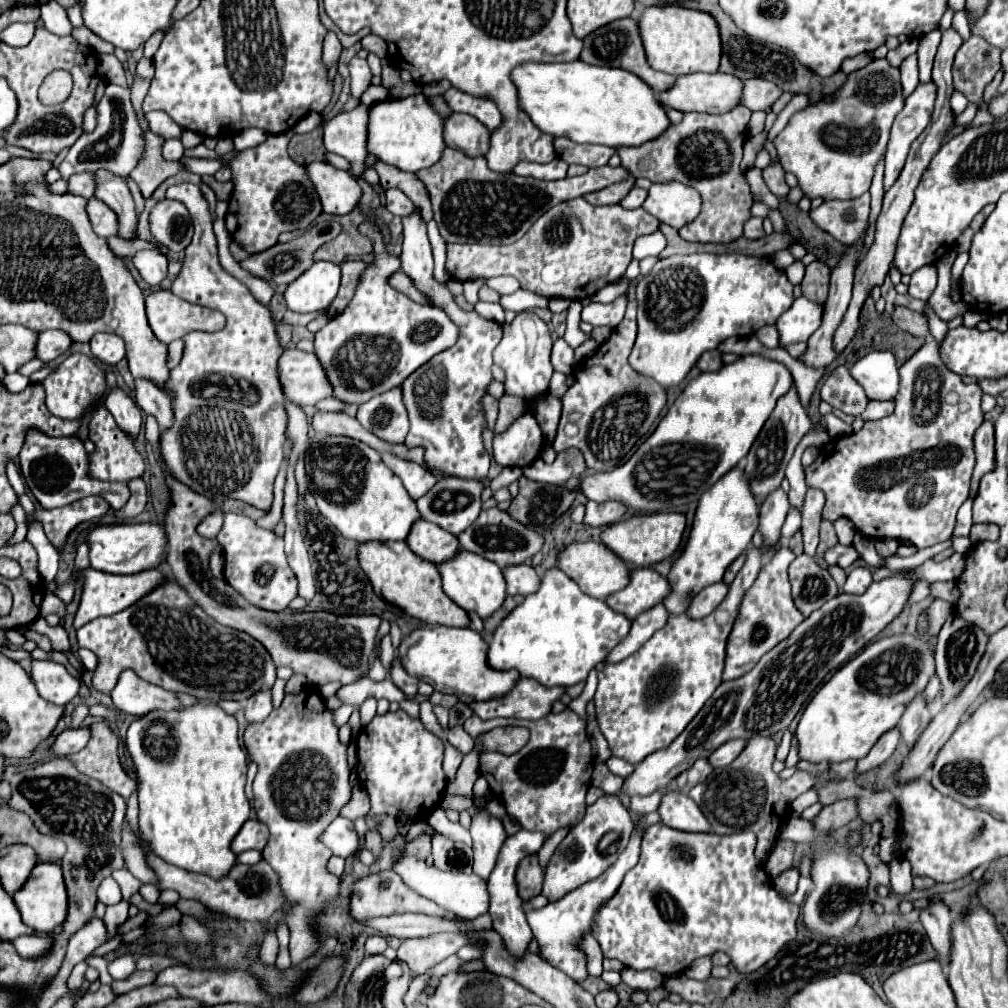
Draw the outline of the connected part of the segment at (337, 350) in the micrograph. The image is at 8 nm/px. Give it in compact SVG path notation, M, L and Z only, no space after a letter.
M364 222L359 230L372 240L374 260L360 274L354 298L344 312L314 334L314 354L326 370L334 398L356 406L368 402L376 394L398 388L416 368L444 348L456 344L458 336L456 324L448 320L444 310L416 304L388 284L388 278L400 270L400 256L386 252L378 227Z

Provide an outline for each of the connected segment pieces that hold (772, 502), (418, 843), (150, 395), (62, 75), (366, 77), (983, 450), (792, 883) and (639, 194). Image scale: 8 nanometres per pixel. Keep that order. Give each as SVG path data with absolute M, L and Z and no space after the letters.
M782 488L772 492L772 496L768 496L768 500L764 500L764 504L760 506L758 532L762 534L766 550L774 548L778 544L780 530L782 530L782 524L786 520L788 510L790 510L788 496L786 496L786 492L782 492Z
M420 834L418 838L406 842L406 850L408 850L408 854L412 854L412 856L428 858L428 856L430 856L430 850L432 850L432 846L430 846L430 836L428 836L428 834Z
M136 380L136 390L134 390L136 404L140 410L144 410L148 416L154 416L160 430L168 430L174 424L174 412L172 412L172 400L156 388L150 380Z
M54 70L39 87L38 96L46 105L58 104L70 95L72 87L73 80L70 73L64 70Z
M354 56L348 64L348 70L350 70L350 90L352 90L352 96L354 98L360 98L364 94L364 90L370 86L370 78L372 78L372 72L368 68L368 62Z
M984 422L974 436L974 452L976 452L976 466L970 482L970 496L978 492L980 478L986 472L992 472L996 468L996 458L994 458L994 424Z
M790 868L790 870L784 870L780 872L776 878L774 878L774 888L780 896L792 896L796 892L796 884L798 884L798 878L800 878L800 872L796 868Z
M632 188L632 192L624 198L624 202L620 202L620 206L624 206L624 208L640 208L642 206L642 202L646 200L646 190L642 190L642 188Z

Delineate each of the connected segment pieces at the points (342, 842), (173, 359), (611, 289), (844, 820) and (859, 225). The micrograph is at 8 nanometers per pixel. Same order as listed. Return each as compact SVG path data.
M338 816L328 826L328 832L324 832L322 840L324 840L324 844L328 844L328 848L336 856L342 856L342 858L356 854L358 848L360 848L360 836L356 834L352 820L342 818L342 816Z
M174 340L172 344L168 344L168 368L176 368L182 360L182 352L184 352L184 342L182 340Z
M623 278L620 283L608 284L590 297L591 302L607 304L612 302L620 294L625 294L630 285L630 280Z
M846 798L830 806L824 806L824 810L814 818L814 824L820 830L828 830L828 828L846 826L854 818L858 818L858 802L856 798Z
M868 192L854 200L826 200L816 210L810 210L812 222L846 246L860 238L860 232L864 230L868 216L870 216Z

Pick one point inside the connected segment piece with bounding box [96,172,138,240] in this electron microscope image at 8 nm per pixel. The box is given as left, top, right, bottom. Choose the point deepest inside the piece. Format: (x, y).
(112, 190)

